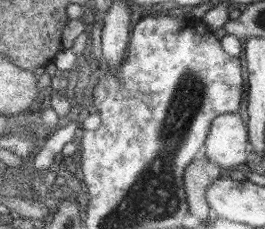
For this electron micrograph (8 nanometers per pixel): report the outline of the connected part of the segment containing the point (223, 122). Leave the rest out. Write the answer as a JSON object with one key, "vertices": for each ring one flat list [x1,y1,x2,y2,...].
{"vertices":[[239,113,216,116,200,154,229,171,229,166,237,166,245,160,247,135]]}

